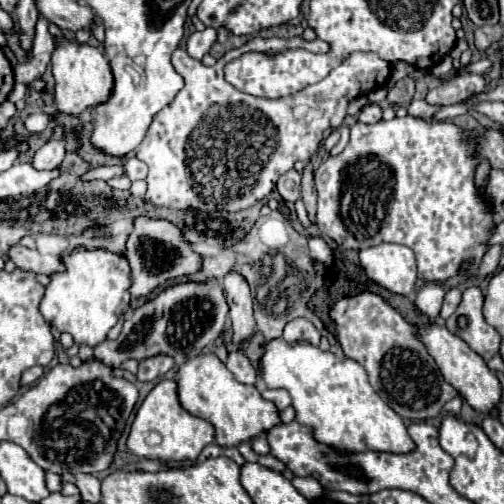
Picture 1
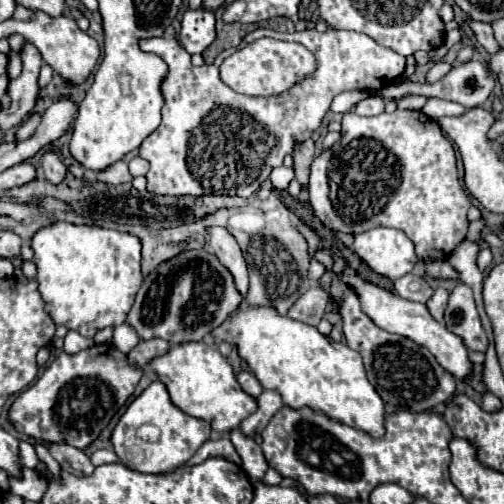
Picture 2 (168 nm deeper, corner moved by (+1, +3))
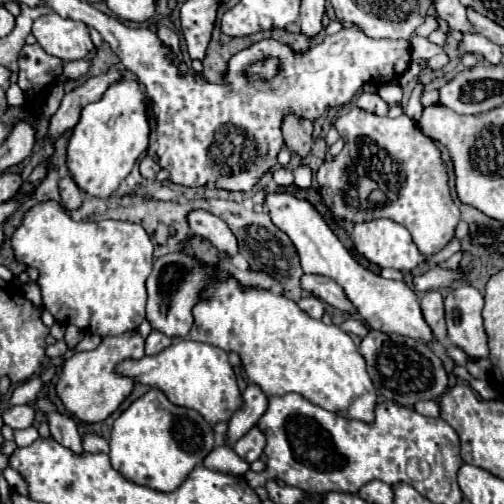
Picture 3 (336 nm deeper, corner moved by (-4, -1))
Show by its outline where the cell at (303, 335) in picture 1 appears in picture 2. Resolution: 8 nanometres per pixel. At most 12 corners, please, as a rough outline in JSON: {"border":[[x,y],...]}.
{"border":[[305,291],[289,309],[289,317],[319,325],[327,293]]}

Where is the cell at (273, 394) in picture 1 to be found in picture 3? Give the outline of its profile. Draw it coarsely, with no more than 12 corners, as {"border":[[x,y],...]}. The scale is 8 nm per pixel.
{"border":[[252,427],[234,451],[254,463],[266,445],[260,427]]}

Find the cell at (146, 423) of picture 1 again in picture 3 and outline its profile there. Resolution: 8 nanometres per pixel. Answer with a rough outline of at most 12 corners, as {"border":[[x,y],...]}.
{"border":[[150,389],[114,421],[110,461],[174,491],[214,447],[200,413]]}

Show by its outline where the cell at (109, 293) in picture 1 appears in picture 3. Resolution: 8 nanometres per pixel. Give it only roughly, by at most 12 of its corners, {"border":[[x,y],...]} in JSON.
{"border":[[34,205],[12,235],[42,307],[86,335],[144,321],[148,233]]}

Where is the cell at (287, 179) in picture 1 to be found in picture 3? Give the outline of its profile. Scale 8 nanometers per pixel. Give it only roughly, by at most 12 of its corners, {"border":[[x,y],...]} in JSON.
{"border":[[286,167],[274,171],[274,181],[282,187],[294,183],[294,175]]}

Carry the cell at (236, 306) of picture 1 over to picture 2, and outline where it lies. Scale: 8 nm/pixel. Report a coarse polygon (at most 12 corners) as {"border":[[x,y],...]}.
{"border":[[207,227],[209,251],[235,277],[245,297],[245,259],[235,237],[225,227]]}

